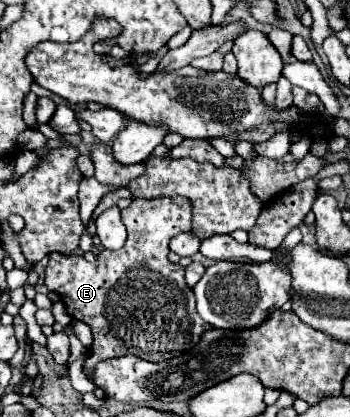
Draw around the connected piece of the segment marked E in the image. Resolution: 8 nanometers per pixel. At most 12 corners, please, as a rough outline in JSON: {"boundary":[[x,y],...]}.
{"boundary":[[186,197],[132,199],[118,251],[52,253],[48,291],[110,357],[178,357],[210,329],[168,241]]}

